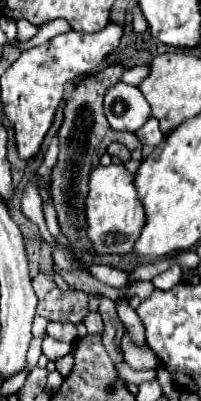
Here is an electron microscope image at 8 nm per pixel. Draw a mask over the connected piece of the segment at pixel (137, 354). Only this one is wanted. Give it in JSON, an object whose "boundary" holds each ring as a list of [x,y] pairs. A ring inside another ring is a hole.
{"boundary":[[[124,334],[124,338],[122,338],[122,352],[124,352],[124,360],[134,370],[154,370],[156,366],[160,366],[156,352],[148,346],[134,344],[128,334]]]}

